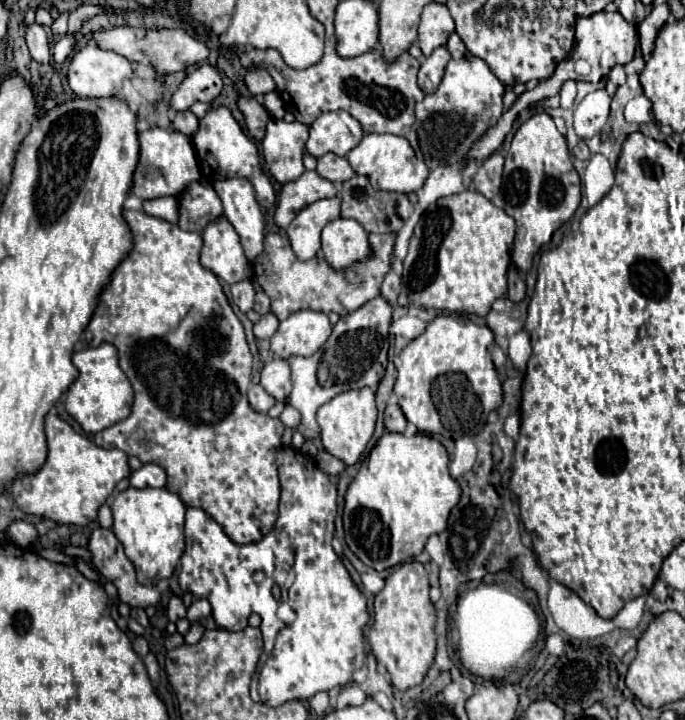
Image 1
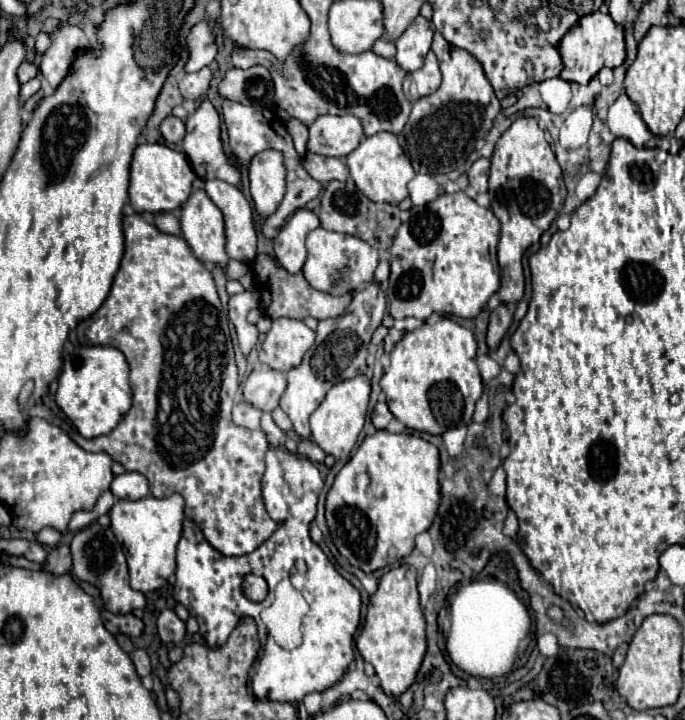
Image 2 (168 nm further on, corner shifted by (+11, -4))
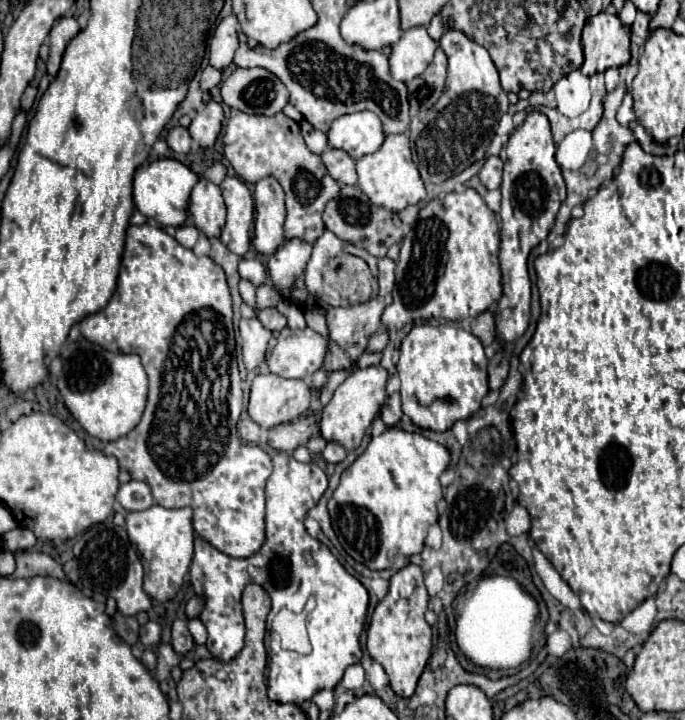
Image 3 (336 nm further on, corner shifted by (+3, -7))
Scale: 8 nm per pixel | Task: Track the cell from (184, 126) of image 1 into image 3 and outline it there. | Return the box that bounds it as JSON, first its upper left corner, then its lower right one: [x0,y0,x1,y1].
[166,126,192,154]

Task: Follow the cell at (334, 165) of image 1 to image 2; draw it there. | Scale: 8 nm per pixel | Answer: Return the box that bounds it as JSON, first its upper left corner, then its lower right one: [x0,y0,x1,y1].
[302,153,348,185]

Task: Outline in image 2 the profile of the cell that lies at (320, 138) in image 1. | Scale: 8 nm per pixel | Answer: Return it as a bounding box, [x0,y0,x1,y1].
[308,115,362,157]

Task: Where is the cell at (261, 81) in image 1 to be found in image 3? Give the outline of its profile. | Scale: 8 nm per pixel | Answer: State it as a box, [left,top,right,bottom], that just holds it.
[220,68,288,116]

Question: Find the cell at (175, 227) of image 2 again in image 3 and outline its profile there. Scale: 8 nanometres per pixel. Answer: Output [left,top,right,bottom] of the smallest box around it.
[176,224,200,248]

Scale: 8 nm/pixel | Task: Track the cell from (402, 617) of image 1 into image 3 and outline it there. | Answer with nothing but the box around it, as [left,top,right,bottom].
[368,564,432,698]

